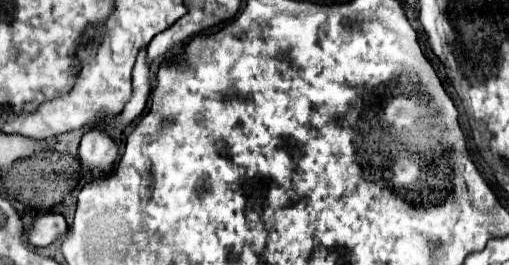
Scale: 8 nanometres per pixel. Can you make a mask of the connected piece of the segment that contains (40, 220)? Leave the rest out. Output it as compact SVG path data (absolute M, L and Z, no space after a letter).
M46 212L34 218L28 230L28 242L32 246L50 246L56 238L60 238L60 234L64 234L64 230L68 230L64 216Z

